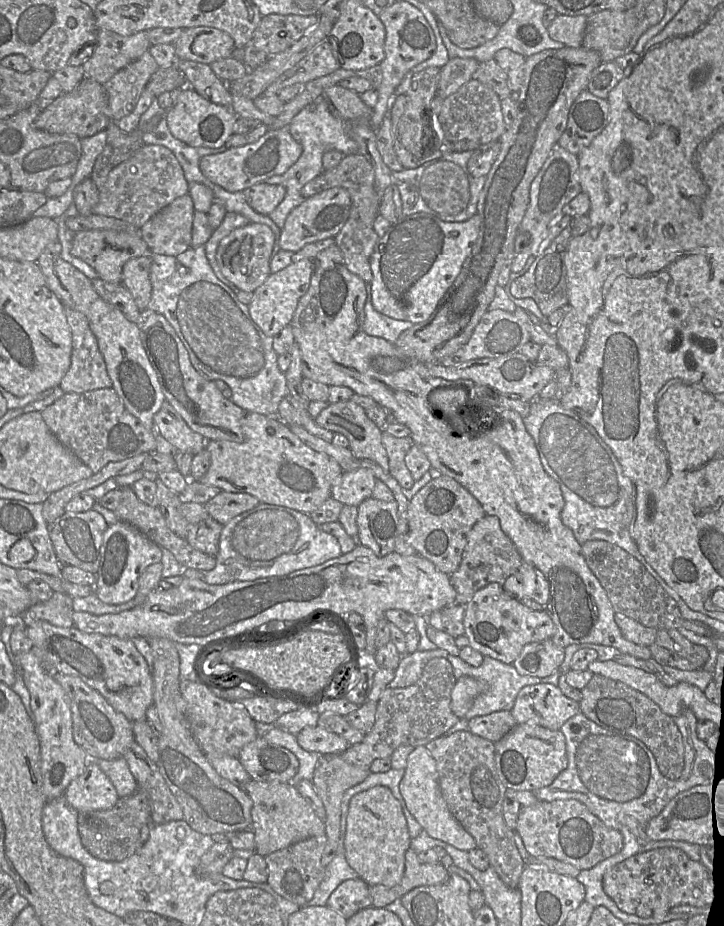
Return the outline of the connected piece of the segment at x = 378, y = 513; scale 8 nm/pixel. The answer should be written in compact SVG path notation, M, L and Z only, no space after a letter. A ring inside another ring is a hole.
M371 496L361 502L357 508L357 543L370 548L379 557L394 552L397 536L406 534L406 523L399 518L396 500L385 502Z

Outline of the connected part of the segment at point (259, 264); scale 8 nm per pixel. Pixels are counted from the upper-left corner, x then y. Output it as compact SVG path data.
M249 222L234 229L221 240L216 251L216 261L221 272L239 290L253 293L271 274L274 239L273 231L262 223Z

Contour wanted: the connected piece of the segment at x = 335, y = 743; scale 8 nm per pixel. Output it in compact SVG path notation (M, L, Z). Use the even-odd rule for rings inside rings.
M305 727L297 735L298 744L306 751L320 755L338 755L346 751L350 744L342 736L321 727Z

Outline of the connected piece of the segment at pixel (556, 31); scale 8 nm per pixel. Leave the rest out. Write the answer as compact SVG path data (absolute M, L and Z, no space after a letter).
M558 14L547 30L551 39L562 42L565 46L578 48L582 46L587 25L584 15L567 16Z

